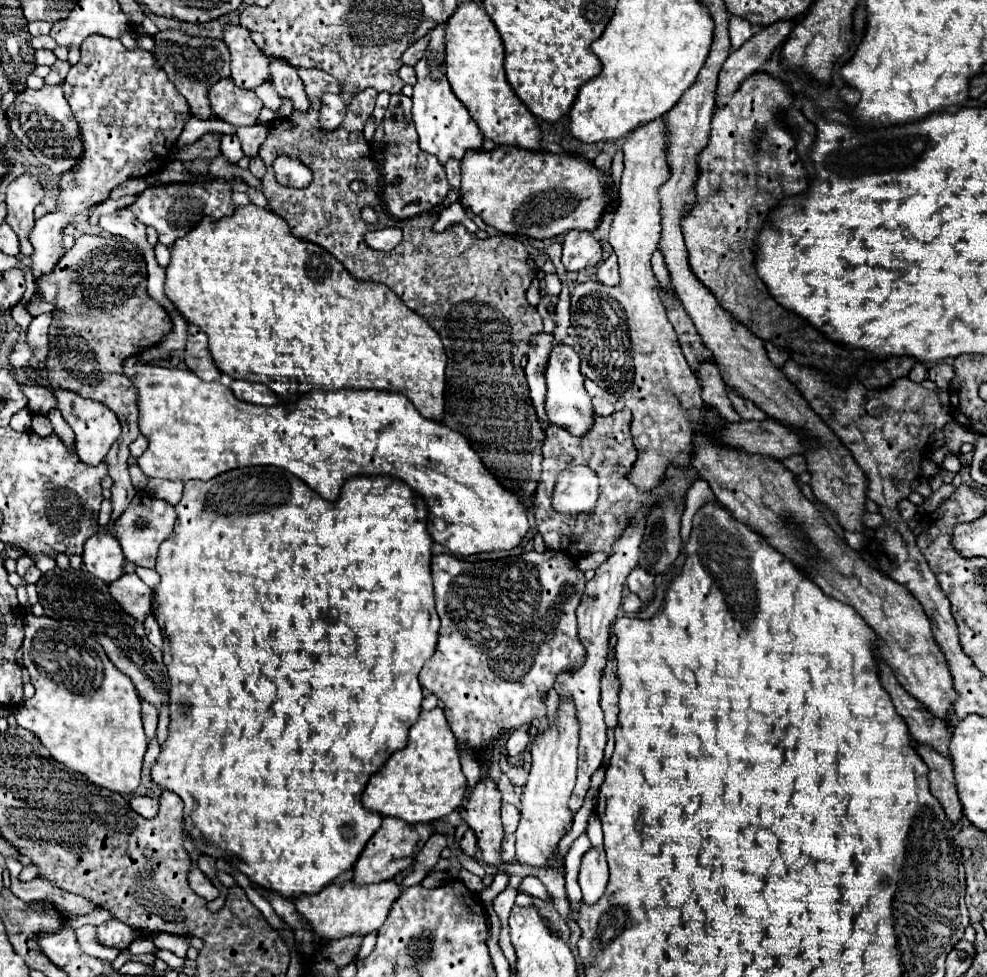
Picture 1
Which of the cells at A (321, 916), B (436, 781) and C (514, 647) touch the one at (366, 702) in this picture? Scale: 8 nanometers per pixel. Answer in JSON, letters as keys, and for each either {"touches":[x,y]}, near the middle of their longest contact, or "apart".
{"A":{"touches":[312,893]},"B":{"touches":[382,767]},"C":{"touches":[438,618]}}

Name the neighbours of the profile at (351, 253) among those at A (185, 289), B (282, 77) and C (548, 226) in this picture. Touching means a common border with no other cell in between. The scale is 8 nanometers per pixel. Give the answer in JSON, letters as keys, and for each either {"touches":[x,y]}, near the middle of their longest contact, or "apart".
{"A":{"touches":[379,283]},"B":{"touches":[305,93]},"C":{"touches":[511,235]}}

